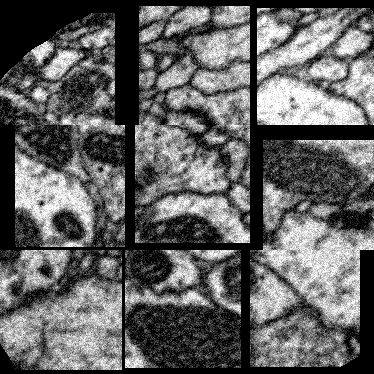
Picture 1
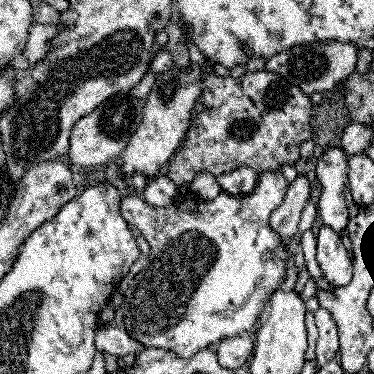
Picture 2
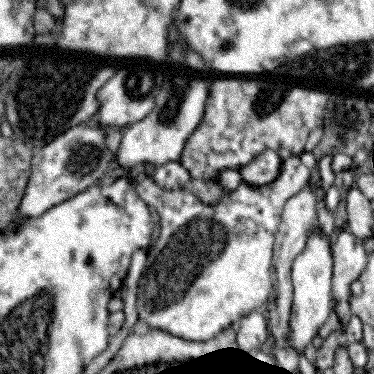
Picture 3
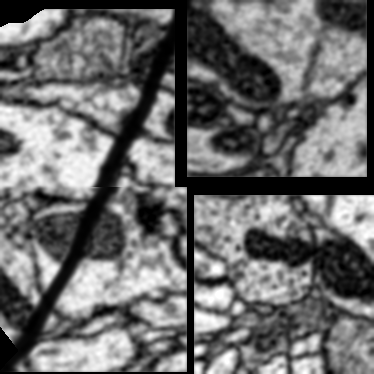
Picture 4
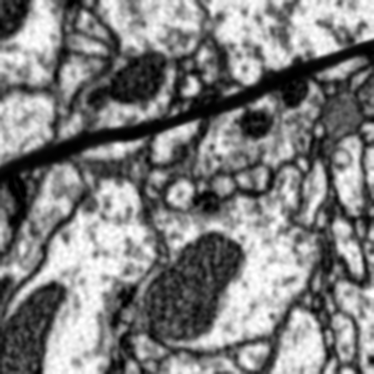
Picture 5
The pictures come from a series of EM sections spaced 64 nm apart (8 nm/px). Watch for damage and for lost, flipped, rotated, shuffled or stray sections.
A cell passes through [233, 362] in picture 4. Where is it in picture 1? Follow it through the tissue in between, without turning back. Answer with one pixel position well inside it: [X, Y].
[187, 18]

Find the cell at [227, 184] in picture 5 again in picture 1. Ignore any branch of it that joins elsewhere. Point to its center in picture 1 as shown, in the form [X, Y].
[214, 136]

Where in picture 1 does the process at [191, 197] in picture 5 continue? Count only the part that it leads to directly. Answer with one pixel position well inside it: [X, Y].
[245, 199]

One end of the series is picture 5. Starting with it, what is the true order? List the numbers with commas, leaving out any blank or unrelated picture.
5, 2, 4, 3, 1

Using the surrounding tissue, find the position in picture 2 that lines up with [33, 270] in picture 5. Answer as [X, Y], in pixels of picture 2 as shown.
[14, 265]

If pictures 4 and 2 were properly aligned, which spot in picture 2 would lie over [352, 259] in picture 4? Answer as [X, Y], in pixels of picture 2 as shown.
[306, 52]

